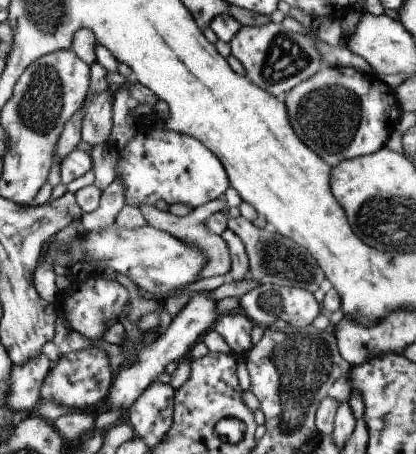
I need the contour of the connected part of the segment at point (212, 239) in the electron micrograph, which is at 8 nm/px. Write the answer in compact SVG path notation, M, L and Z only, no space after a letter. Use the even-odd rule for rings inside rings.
M222 197L221 199L216 199L208 204L197 207L192 213L189 213L183 218L175 216L175 214L171 214L170 212L159 210L159 208L155 208L155 206L151 206L151 204L139 206L139 210L141 210L144 218L147 220L147 225L153 226L158 230L163 230L164 232L171 232L173 236L177 236L177 238L183 240L185 244L197 246L197 248L207 256L207 264L203 266L203 270L201 270L201 274L199 274L199 279L203 279L211 278L211 276L221 276L222 274L227 275L234 269L234 264L232 263L233 256L231 255L229 244L225 242L221 235L213 234L213 232L209 230L209 226L207 226L207 220L209 220L215 212L222 212L223 208L226 207L227 202L225 202Z

